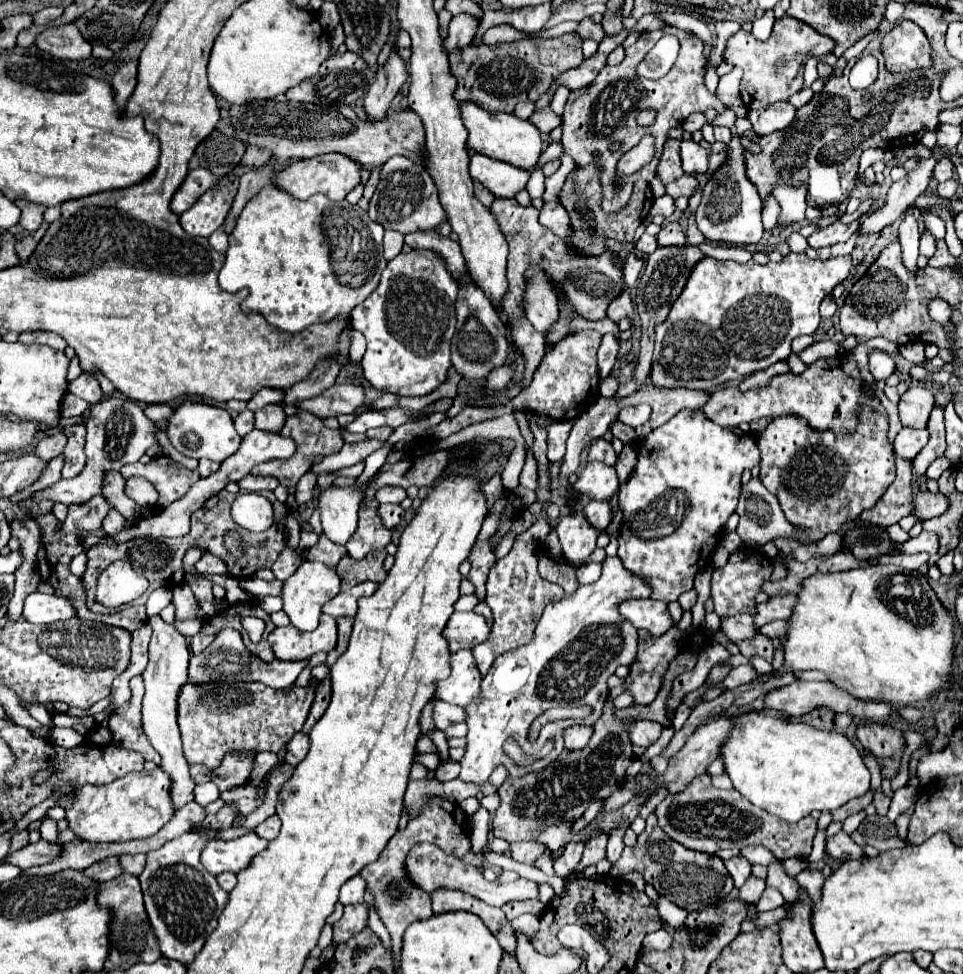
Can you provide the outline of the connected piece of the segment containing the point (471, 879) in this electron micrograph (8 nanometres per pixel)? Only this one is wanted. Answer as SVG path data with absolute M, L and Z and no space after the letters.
M423 842L423 844L415 844L415 846L409 850L409 854L407 854L407 858L405 858L405 872L407 872L407 878L409 878L417 888L421 888L421 890L425 890L425 892L433 892L433 890L437 890L437 886L447 886L447 888L453 888L453 890L457 888L457 890L463 890L463 892L467 892L467 894L471 894L471 896L475 896L475 898L479 898L479 900L483 900L483 902L487 902L487 904L491 904L491 906L503 906L503 904L513 902L513 900L537 898L537 884L531 882L531 880L519 878L519 880L509 882L509 884L503 884L503 882L499 882L499 880L487 882L487 880L483 878L483 874L481 874L475 866L471 866L471 864L467 864L467 862L461 864L461 862L463 862L463 860L459 860L459 858L455 858L455 856L451 856L451 854L445 854L439 846Z

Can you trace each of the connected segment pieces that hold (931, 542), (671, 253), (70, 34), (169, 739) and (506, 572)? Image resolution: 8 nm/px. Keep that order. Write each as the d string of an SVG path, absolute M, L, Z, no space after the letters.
M921 532L917 538L911 538L905 544L899 544L897 548L899 552L905 552L905 554L927 552L929 556L933 556L937 554L937 548L939 548L939 536L933 532Z
M691 244L657 248L653 254L649 254L649 258L645 262L645 270L639 276L637 294L635 294L635 306L637 306L637 312L641 316L641 330L643 330L641 352L639 352L639 360L637 360L637 366L635 366L635 380L637 382L645 382L645 378L651 372L651 354L653 354L653 344L655 344L655 326L665 322L673 302L679 298L681 290L685 288L685 284L687 284L687 280L691 276L691 270L703 258L705 258L705 254L697 246L691 246Z
M73 24L51 26L35 38L35 46L61 60L83 60L91 56L91 44L85 42Z
M161 616L149 618L149 624L153 626L153 636L149 644L149 664L143 670L145 680L145 696L143 696L143 730L151 742L151 746L161 756L161 770L169 774L171 778L171 804L173 810L179 810L187 802L193 800L193 788L195 782L189 776L189 764L183 756L181 748L181 734L177 726L177 698L181 692L181 686L185 686L185 670L189 666L189 644L187 640L173 628L173 624L165 624Z
M517 540L513 544L511 552L505 558L497 560L495 566L489 570L487 600L485 602L493 612L495 624L493 624L493 630L491 630L489 638L471 648L481 676L487 674L487 670L491 668L491 664L495 662L495 658L499 654L529 642L529 638L533 638L533 630L535 630L535 626L537 626L537 622L543 614L543 608L549 604L551 596L563 596L561 586L557 586L553 582L547 582L539 576L537 560L539 560L541 550L543 548L537 546L537 544Z

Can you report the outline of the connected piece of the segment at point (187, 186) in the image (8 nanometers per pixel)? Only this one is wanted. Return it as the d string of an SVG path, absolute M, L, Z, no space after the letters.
M205 168L191 170L171 198L171 212L179 216L185 210L189 210L197 202L197 198L203 194L203 190L213 186L213 182L217 182L217 176L213 176L209 170Z

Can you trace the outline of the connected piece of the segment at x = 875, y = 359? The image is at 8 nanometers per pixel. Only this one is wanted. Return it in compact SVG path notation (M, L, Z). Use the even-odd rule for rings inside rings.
M873 350L869 352L869 370L875 376L875 380L887 380L895 372L895 362L889 354Z

